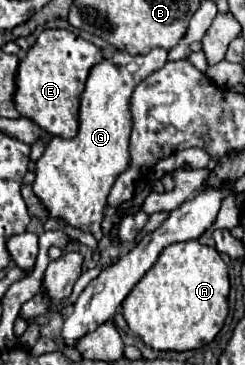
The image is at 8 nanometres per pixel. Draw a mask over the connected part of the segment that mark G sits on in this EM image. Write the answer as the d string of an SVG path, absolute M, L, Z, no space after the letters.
M155 48L149 54L143 56L131 56L125 50L115 50L111 58L101 60L95 64L87 76L85 90L81 94L79 102L79 132L71 140L63 138L51 138L49 144L45 146L43 156L37 160L37 170L35 170L35 182L33 182L33 192L41 198L43 206L49 210L51 218L63 218L75 228L81 228L85 232L95 234L97 241L103 238L101 234L101 220L107 204L107 194L113 188L113 182L117 176L129 166L129 134L131 134L131 110L129 110L129 98L135 90L135 86L145 80L149 74L155 70L163 68L167 62L167 50Z

